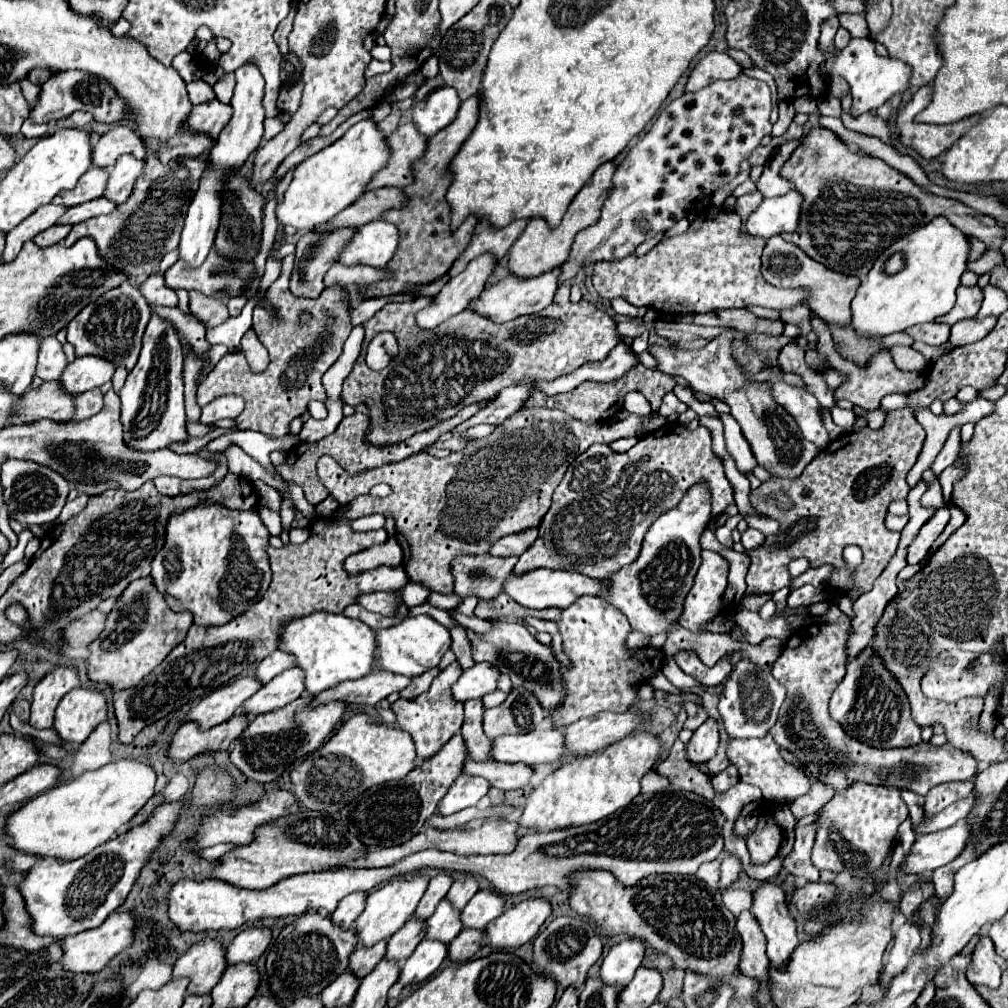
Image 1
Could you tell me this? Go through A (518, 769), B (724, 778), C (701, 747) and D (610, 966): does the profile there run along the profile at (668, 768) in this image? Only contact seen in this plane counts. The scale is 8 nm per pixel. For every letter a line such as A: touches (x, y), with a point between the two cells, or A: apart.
A: apart
B: touches (712, 785)
C: touches (688, 758)
D: apart

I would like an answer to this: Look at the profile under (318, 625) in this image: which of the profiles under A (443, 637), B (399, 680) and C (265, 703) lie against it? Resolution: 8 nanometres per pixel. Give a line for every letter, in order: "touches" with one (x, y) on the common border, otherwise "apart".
A: touches (377, 649)
B: touches (345, 681)
C: touches (304, 677)

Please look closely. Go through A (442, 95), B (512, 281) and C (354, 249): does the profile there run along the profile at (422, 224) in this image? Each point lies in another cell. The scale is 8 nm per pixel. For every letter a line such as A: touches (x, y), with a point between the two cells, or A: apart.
A: touches (449, 123)
B: apart
C: touches (398, 240)

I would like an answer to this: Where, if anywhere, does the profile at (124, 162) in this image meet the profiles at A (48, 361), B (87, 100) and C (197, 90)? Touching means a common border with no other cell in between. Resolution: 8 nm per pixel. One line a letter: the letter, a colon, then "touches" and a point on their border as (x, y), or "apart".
A: apart
B: apart
C: apart

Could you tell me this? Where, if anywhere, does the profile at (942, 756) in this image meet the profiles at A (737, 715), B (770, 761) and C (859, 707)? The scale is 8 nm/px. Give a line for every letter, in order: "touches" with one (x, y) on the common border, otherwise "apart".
A: touches (783, 701)
B: touches (774, 739)
C: touches (850, 735)

